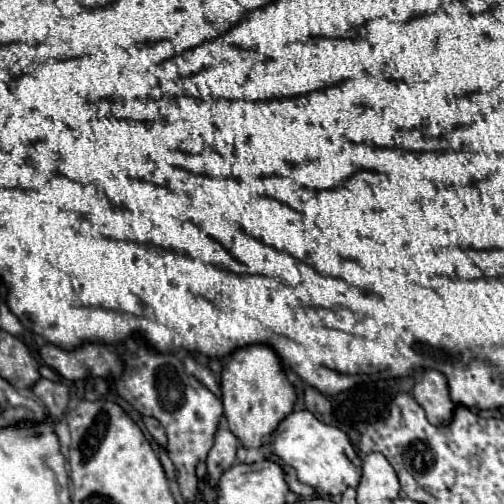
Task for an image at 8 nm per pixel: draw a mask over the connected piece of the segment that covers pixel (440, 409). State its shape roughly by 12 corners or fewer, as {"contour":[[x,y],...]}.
{"contour":[[425,370],[413,396],[433,426],[453,420],[447,378]]}

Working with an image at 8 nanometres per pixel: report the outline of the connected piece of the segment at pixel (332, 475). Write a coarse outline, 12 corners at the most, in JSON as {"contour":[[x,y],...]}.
{"contour":[[291,412],[261,448],[325,496],[361,482],[349,436]]}

